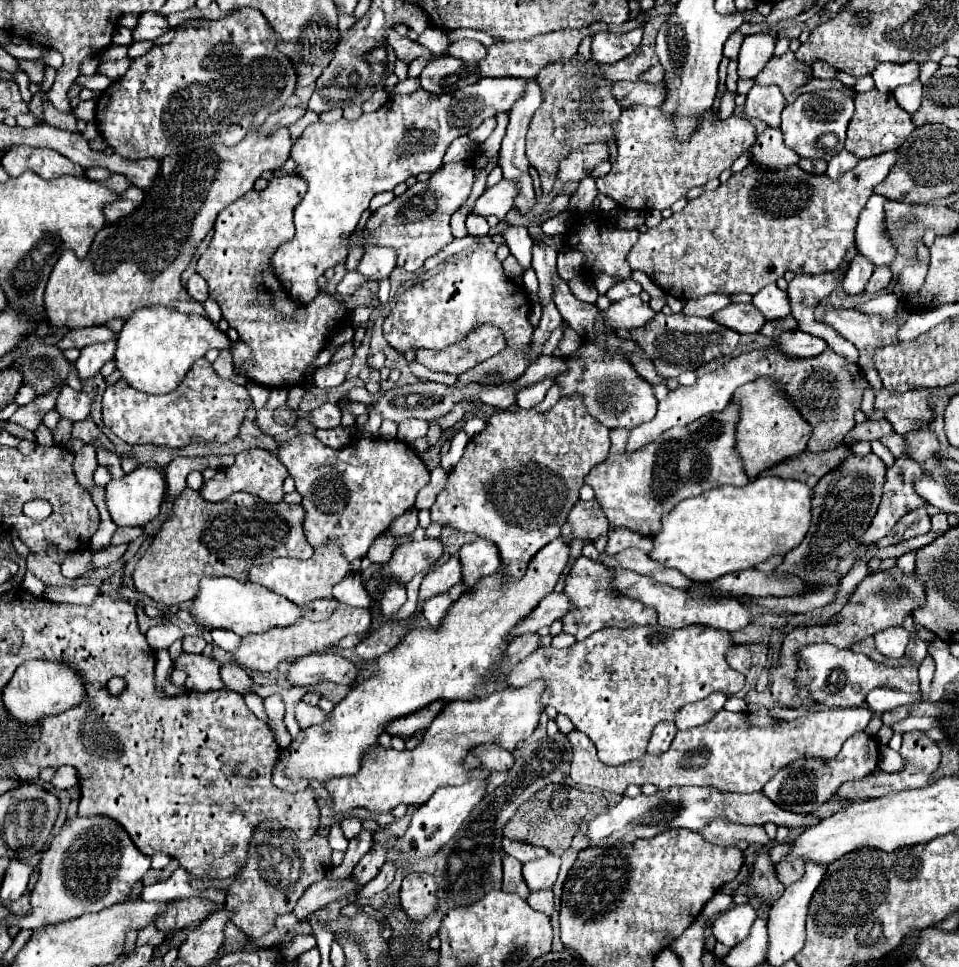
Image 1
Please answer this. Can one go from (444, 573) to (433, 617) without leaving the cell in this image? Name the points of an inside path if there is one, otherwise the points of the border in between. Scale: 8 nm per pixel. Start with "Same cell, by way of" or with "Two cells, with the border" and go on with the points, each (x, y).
Two cells, with the border (421, 607), (422, 603), (425, 603), (429, 598), (444, 594), (453, 586), (462, 583)

